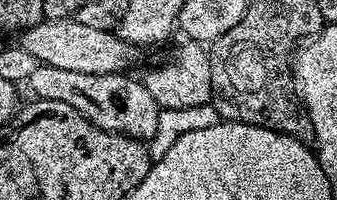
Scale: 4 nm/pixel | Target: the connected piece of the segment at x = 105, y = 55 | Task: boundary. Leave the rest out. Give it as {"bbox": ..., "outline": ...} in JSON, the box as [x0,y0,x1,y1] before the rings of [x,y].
{"bbox":[18,17,137,75],"outline":[[[75,17],[70,19],[46,19],[41,23],[28,27],[19,36],[18,46],[26,49],[26,53],[34,53],[37,64],[54,69],[70,69],[73,73],[98,73],[99,75],[119,75],[129,70],[128,66],[136,59],[137,48],[121,39],[119,34],[102,29],[93,29],[80,24]]]}

